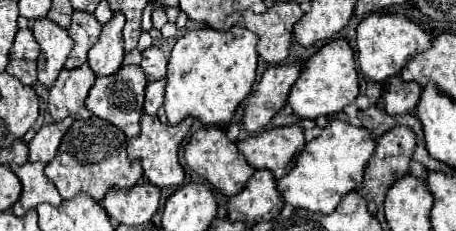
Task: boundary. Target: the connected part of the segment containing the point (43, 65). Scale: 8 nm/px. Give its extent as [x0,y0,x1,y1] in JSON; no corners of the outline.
[32,18,72,88]

